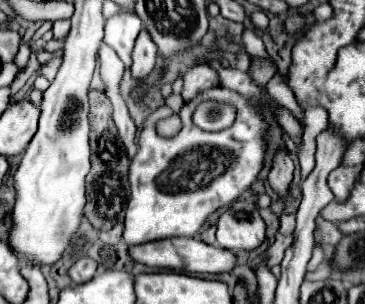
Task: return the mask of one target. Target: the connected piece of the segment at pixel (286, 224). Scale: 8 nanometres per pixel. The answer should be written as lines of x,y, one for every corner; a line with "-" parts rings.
282,214
280,216
280,234
292,234
296,228
296,216
294,214

